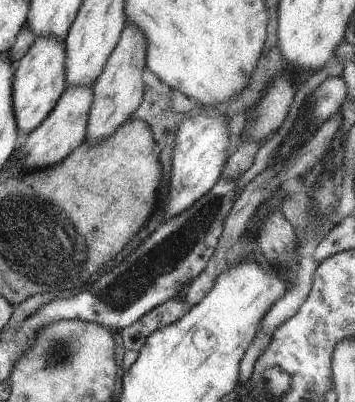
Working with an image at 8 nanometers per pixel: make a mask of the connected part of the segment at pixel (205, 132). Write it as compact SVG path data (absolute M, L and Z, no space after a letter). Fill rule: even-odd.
M214 110L203 116L185 118L175 129L176 139L171 149L171 173L167 196L163 199L164 218L172 218L186 210L200 195L206 194L220 178L224 161L228 156L228 118Z

